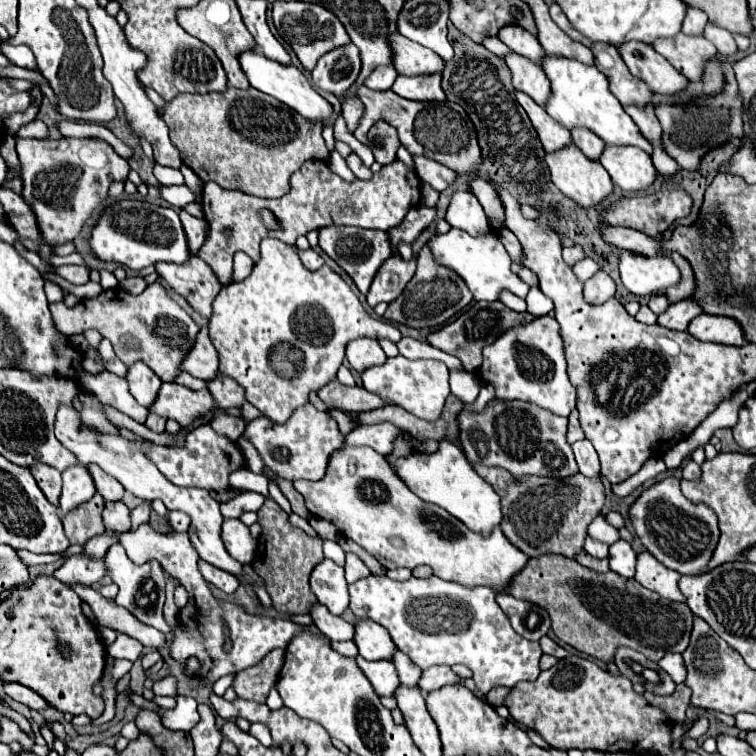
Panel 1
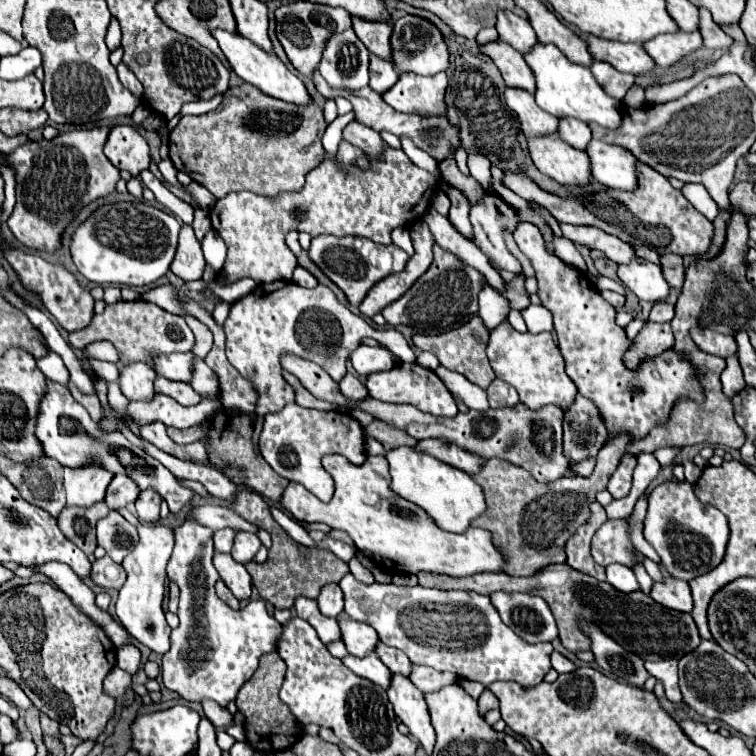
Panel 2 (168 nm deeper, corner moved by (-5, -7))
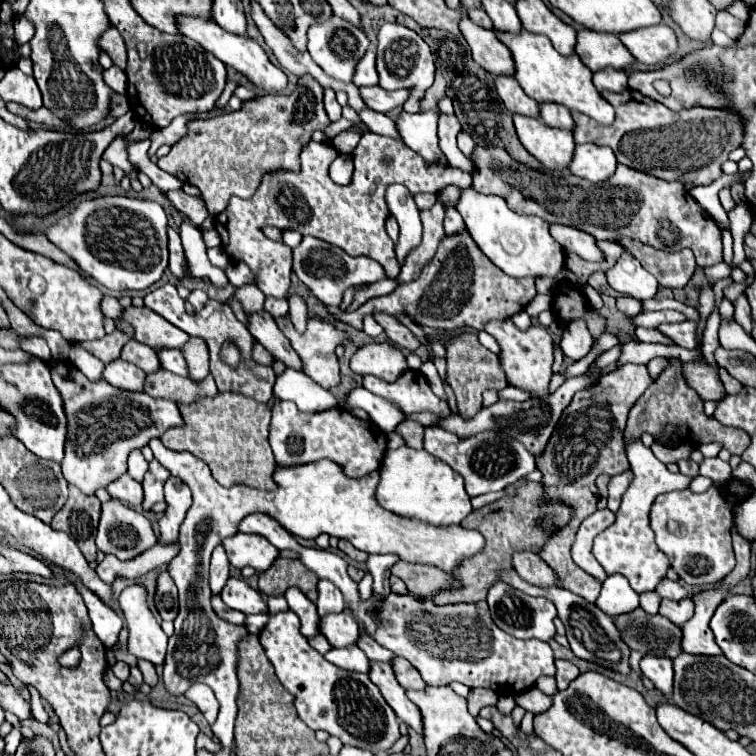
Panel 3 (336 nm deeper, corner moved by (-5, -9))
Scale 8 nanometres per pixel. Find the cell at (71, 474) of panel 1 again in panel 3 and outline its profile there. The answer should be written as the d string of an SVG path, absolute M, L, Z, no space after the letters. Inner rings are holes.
M58 361L50 369L50 375L58 393L62 393L64 413L68 419L62 473L68 483L76 485L86 495L94 495L96 489L118 479L126 471L130 451L142 449L156 437L156 433L164 433L182 423L182 415L174 401L154 399L142 391L122 391L108 385L104 379L88 381L70 361Z

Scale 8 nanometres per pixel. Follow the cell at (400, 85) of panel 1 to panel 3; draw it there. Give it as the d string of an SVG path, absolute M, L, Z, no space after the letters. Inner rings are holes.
M360 87L360 97L368 109L386 113L386 111L392 111L394 107L404 105L404 101L408 99L408 91L404 91L404 89L384 91L380 87Z

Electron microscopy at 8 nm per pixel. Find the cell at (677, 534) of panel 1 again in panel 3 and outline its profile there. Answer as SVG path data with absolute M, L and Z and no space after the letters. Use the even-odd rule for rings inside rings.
M714 483L704 493L692 493L686 489L658 495L650 511L650 523L656 533L658 549L668 555L672 569L688 585L720 583L736 565L730 535L734 515L732 509L724 505L720 487L722 483Z

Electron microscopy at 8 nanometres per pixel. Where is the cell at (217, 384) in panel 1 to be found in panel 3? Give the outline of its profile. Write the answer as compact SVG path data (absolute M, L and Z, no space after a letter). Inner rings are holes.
M168 347L158 349L158 351L156 351L156 357L160 357L160 365L162 365L162 369L172 371L172 373L182 375L182 377L188 375L186 361L184 361L180 349L168 349Z

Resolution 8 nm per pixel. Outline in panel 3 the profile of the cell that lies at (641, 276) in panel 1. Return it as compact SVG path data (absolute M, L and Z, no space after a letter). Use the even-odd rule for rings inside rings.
M630 253L618 257L614 267L606 271L606 281L614 291L640 301L652 299L658 291L656 277L652 277L652 273L648 273Z

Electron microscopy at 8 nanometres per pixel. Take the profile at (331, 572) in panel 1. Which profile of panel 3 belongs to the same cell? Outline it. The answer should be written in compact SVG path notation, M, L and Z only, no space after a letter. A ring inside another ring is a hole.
M320 579L318 581L318 601L316 601L316 607L318 607L318 615L324 617L328 613L340 613L344 611L344 597L340 593L340 589L336 589L336 585L332 585L332 581L324 581Z

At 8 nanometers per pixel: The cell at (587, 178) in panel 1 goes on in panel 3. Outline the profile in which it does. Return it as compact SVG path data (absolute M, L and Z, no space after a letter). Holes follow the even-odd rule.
M514 115L514 127L520 143L540 163L552 171L562 171L570 165L574 153L572 131L544 125L540 119Z

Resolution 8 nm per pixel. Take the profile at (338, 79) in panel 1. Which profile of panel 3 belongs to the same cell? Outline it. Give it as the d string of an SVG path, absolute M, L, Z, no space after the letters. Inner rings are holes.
M332 15L330 21L322 21L322 23L316 23L308 29L308 53L310 57L334 79L340 79L340 81L346 81L350 83L352 81L352 75L354 75L354 67L356 63L360 61L360 57L364 55L364 51L368 49L368 37L364 35L364 31L356 25L352 25L350 21L344 21L336 15Z

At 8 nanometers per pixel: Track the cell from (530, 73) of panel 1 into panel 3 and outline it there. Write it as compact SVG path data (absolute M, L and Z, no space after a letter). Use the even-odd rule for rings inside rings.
M462 17L460 33L464 35L474 61L492 75L514 75L514 61L508 49L496 39L494 31L476 25L470 17Z

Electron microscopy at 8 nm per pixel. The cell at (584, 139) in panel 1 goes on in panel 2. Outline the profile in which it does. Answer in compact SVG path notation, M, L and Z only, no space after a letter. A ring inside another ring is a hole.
M560 119L560 131L558 131L560 139L566 141L568 145L586 151L588 143L592 141L592 131L586 123L578 121L578 119Z

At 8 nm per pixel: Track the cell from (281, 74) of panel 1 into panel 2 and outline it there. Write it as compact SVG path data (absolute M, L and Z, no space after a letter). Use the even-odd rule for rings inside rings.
M214 29L212 35L216 37L216 41L218 41L220 49L224 51L226 59L230 61L234 73L238 77L242 77L246 83L258 87L262 93L266 93L266 95L270 95L274 99L294 103L298 107L306 107L308 103L314 103L314 99L310 97L306 85L276 55L268 55L266 51L262 51L260 47L256 47L252 41L244 39L242 35L234 35L234 33L228 33L224 29Z

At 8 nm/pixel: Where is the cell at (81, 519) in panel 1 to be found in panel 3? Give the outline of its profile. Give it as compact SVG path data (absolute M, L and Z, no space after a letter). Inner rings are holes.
M70 485L70 495L64 507L54 515L50 527L68 533L80 547L82 555L92 563L96 561L96 525L100 517L100 501L94 495L84 495Z

